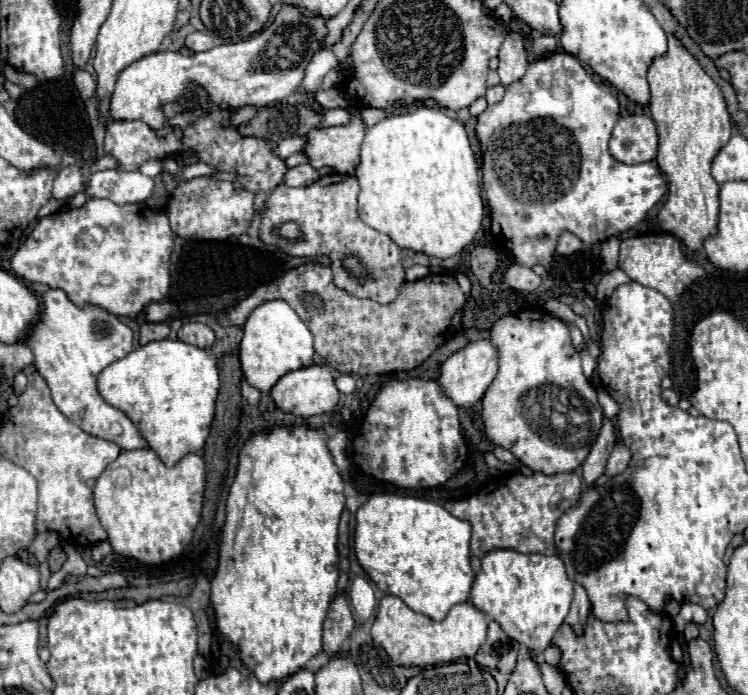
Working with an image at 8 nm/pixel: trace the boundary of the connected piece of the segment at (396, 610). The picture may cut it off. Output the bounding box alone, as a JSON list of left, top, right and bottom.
[372,595,488,665]

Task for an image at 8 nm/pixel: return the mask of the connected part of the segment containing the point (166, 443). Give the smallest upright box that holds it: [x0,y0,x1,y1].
[98,339,218,467]

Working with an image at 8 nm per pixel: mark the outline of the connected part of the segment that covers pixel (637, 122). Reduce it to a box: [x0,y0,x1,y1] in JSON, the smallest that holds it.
[610,113,658,165]

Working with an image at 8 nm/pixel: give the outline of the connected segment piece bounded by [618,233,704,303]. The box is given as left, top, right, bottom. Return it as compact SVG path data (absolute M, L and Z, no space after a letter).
M664 233L664 235L640 235L632 239L624 239L620 243L620 269L630 275L632 281L654 287L662 295L666 295L672 303L678 301L678 297L684 293L688 285L692 285L698 277L704 275L704 269L684 257L680 251L680 243L676 237Z

